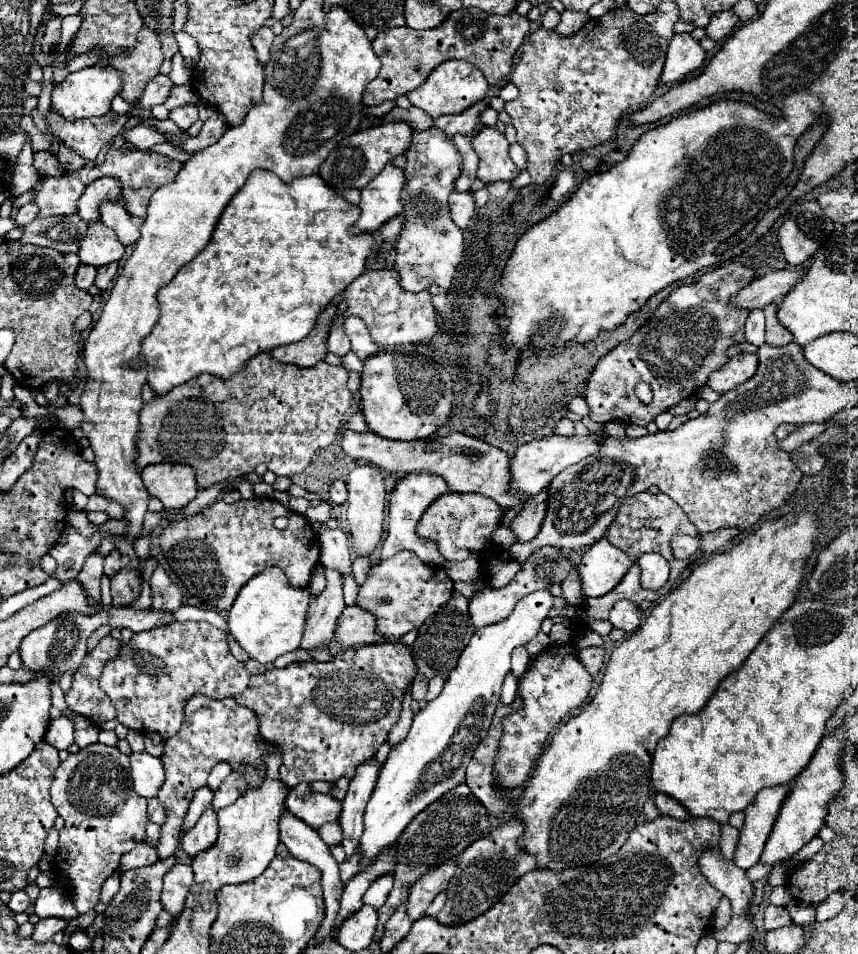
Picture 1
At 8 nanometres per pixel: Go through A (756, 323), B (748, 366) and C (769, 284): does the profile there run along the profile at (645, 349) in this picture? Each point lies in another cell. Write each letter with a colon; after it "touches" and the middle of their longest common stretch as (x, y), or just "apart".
A: touches (743, 326)
B: touches (716, 370)
C: touches (736, 292)

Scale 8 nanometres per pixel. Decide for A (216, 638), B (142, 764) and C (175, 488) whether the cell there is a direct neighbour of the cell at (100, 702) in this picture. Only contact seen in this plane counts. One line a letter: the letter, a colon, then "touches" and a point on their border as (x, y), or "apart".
A: touches (101, 688)
B: apart
C: apart

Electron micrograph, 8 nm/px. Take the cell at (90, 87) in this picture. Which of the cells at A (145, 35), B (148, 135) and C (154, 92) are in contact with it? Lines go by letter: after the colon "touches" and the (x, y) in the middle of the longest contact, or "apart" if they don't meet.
A: touches (118, 75)
B: apart
C: apart

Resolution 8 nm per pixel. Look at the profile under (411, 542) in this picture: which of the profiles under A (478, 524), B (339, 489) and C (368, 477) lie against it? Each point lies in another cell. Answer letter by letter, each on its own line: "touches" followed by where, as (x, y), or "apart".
A: touches (423, 536)
B: apart
C: touches (386, 509)

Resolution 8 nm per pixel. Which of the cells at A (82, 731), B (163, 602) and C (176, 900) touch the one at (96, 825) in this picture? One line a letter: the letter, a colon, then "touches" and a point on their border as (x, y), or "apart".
A: touches (88, 745)
B: apart
C: apart

